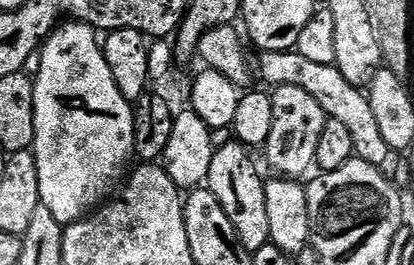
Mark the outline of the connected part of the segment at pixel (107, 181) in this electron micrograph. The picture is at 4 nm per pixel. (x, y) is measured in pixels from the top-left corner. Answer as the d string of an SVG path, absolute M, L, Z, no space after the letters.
M67 20L50 34L40 50L41 57L34 88L36 135L32 152L40 175L41 208L52 211L52 215L56 215L56 219L65 227L93 214L117 187L130 156L133 158L136 153L136 109L120 91L93 25Z

